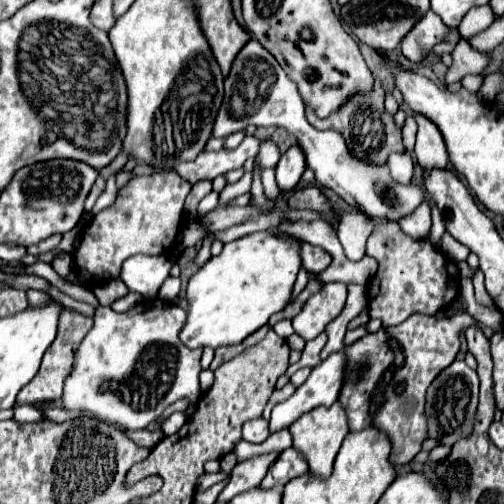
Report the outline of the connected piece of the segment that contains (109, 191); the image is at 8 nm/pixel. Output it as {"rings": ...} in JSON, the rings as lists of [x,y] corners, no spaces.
{"rings":[[[115,175],[110,176],[106,181],[106,188],[100,195],[92,209],[92,214],[96,215],[103,209],[109,207],[115,201],[117,196],[118,188],[116,186]]]}

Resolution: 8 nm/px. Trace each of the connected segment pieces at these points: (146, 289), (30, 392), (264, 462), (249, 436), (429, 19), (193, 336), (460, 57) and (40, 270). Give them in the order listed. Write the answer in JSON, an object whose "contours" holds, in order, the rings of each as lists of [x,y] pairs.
{"contours":[[[[134,255],[122,263],[120,279],[134,293],[140,293],[146,299],[158,295],[160,285],[166,281],[172,261],[166,255]]],[[[64,309],[62,315],[60,315],[60,325],[58,325],[58,335],[56,335],[56,341],[52,343],[52,347],[44,353],[46,359],[42,361],[42,367],[40,371],[36,373],[36,377],[24,387],[20,389],[16,401],[18,403],[28,403],[28,405],[34,405],[34,403],[52,403],[52,401],[58,401],[60,395],[62,395],[62,387],[64,387],[64,379],[68,377],[68,373],[72,371],[72,365],[74,365],[74,355],[76,355],[76,349],[80,345],[80,341],[86,337],[86,333],[92,329],[92,317],[86,317],[86,315],[80,315],[72,309]]],[[[274,451],[274,453],[266,453],[266,455],[258,455],[258,457],[252,457],[252,459],[246,459],[246,461],[240,461],[232,473],[230,473],[230,481],[228,485],[222,489],[218,501],[230,501],[234,495],[238,493],[244,493],[252,487],[258,487],[260,481],[264,479],[268,467],[278,459],[280,451]]],[[[262,417],[246,421],[242,435],[244,435],[244,441],[248,441],[248,443],[264,443],[270,437],[268,421]]],[[[428,11],[418,21],[418,25],[412,27],[412,31],[402,39],[402,54],[412,62],[420,62],[432,51],[436,43],[444,39],[448,31],[450,29],[442,23],[442,19],[434,11]]],[[[258,231],[226,243],[218,257],[212,257],[198,269],[186,289],[190,305],[186,327],[180,339],[186,347],[222,347],[242,343],[266,321],[292,301],[294,279],[300,263],[302,239],[294,235],[278,237],[270,231]]],[[[462,39],[462,41],[456,45],[452,57],[454,57],[454,61],[452,61],[452,65],[448,67],[448,71],[446,71],[446,85],[460,81],[460,79],[462,79],[464,75],[468,75],[468,73],[478,75],[478,73],[488,65],[488,55],[474,51],[474,49],[468,45],[466,39]]],[[[37,262],[33,265],[28,266],[22,274],[34,274],[43,277],[48,280],[52,286],[58,288],[58,281],[56,281],[58,274],[55,272],[51,264]]]]}

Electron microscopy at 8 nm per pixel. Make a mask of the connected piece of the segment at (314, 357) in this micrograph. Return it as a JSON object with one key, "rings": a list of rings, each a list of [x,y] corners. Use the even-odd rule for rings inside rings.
{"rings":[[[320,333],[316,339],[312,339],[312,341],[306,341],[306,347],[304,347],[304,351],[302,351],[302,359],[298,361],[298,363],[294,363],[294,365],[290,365],[288,367],[288,375],[292,375],[292,373],[296,373],[298,369],[302,369],[302,367],[316,367],[318,363],[320,363],[320,351],[322,351],[322,347],[326,345],[326,341],[328,341],[328,337],[326,337],[326,333]]]}

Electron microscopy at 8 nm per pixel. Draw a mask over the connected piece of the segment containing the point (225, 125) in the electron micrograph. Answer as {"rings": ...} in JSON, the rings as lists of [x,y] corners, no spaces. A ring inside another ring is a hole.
{"rings":[[[250,39],[244,49],[238,53],[238,57],[232,63],[230,75],[224,81],[224,101],[222,107],[216,115],[214,121],[214,129],[212,129],[212,137],[228,137],[236,131],[244,131],[248,125],[256,125],[256,127],[284,127],[286,131],[290,131],[296,139],[298,145],[304,149],[306,153],[306,161],[308,167],[316,173],[316,181],[322,187],[328,187],[332,191],[336,191],[350,207],[362,211],[364,215],[368,215],[370,219],[388,219],[388,221],[400,221],[402,217],[414,213],[424,201],[424,189],[420,185],[408,183],[408,185],[400,185],[396,181],[392,181],[388,167],[386,165],[364,165],[364,161],[356,161],[356,157],[352,157],[348,153],[348,147],[344,145],[344,137],[336,131],[318,131],[314,129],[304,115],[304,101],[296,89],[296,83],[284,73],[284,69],[278,65],[278,61],[256,41]],[[238,83],[244,85],[256,85],[258,93],[268,93],[264,103],[260,105],[260,111],[252,117],[244,117],[244,119],[234,119],[228,113],[228,105],[230,105],[230,97],[232,91]]]}

